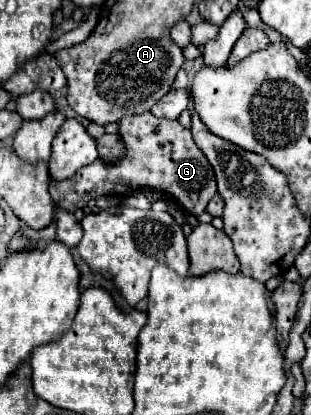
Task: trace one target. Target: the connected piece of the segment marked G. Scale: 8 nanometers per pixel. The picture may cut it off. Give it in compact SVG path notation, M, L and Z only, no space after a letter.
M152 112L124 116L120 122L118 134L126 144L124 160L120 160L120 164L104 164L102 160L96 160L68 180L52 180L50 196L56 208L70 210L72 206L76 210L84 204L84 196L100 198L104 194L130 194L138 188L152 188L164 192L166 196L174 196L186 210L202 214L210 198L216 194L216 178L210 162L194 144L190 130L184 128L178 120L158 118L152 116Z

